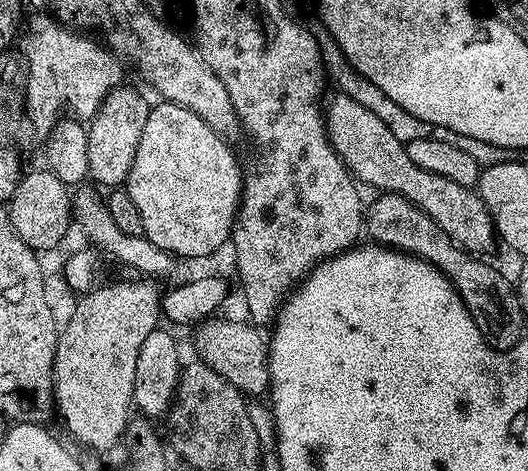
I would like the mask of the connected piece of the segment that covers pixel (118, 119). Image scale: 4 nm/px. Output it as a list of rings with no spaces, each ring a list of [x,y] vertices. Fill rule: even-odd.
[[[127,86],[115,87],[103,98],[103,104],[99,106],[97,113],[91,116],[87,127],[90,178],[104,183],[107,189],[126,184],[129,169],[133,167],[133,157],[137,157],[137,145],[141,145],[145,121],[152,108],[152,104],[147,103],[141,92]]]

